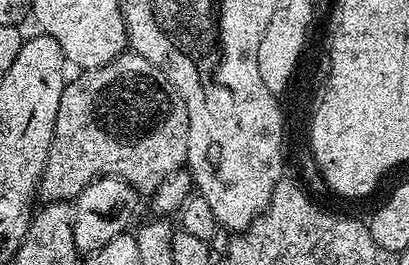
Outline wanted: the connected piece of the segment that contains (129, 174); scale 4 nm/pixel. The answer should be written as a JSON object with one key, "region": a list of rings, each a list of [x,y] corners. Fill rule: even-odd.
{"region":[[[121,54],[101,68],[85,71],[77,80],[69,79],[65,83],[50,154],[38,189],[45,201],[75,201],[86,186],[104,176],[117,176],[134,185],[137,192],[152,194],[164,180],[187,165],[188,111],[178,90],[168,81],[159,63],[144,54],[128,55]]]}

